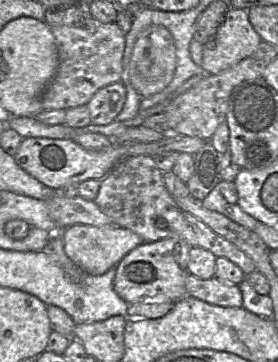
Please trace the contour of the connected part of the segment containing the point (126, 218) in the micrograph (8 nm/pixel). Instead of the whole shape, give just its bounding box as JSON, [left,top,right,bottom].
[94,155,256,275]

